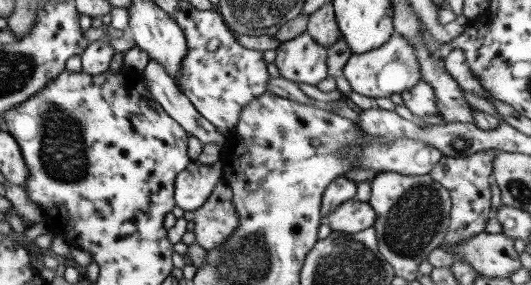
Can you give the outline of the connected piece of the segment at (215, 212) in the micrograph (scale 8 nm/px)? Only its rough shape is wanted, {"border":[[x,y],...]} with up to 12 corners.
{"border":[[220,178],[197,212],[196,243],[220,247],[239,227],[232,189]]}

